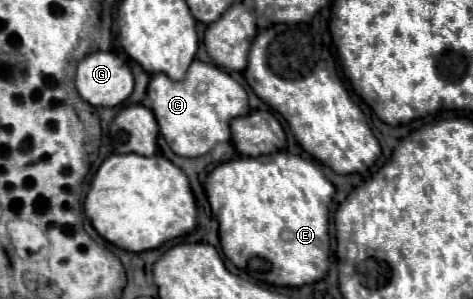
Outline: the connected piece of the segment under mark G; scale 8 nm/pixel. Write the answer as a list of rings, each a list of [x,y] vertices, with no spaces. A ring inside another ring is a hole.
[[[97,51],[77,65],[75,87],[93,107],[117,107],[133,93],[133,75],[119,55]]]

